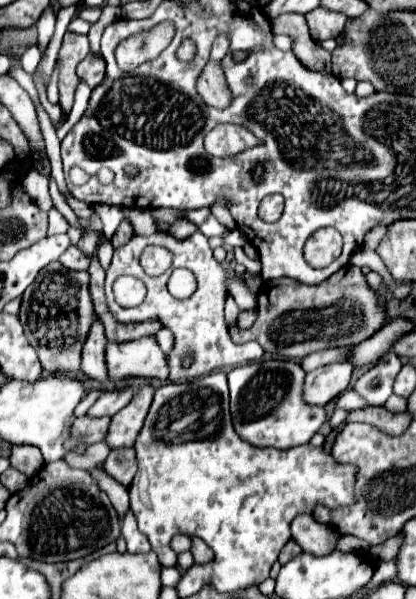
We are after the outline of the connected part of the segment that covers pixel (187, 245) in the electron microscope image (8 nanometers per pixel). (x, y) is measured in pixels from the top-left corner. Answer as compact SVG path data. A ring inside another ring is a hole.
M196 230L186 240L176 240L168 232L156 232L152 236L134 236L128 244L124 244L124 246L114 250L112 262L110 262L108 270L106 270L104 292L106 292L108 308L110 308L110 312L114 314L114 318L118 322L122 322L122 324L136 324L136 322L146 322L146 320L158 320L164 328L168 328L174 334L174 346L172 346L170 352L166 352L168 366L170 366L170 376L168 378L172 382L186 382L186 380L210 374L214 370L232 368L232 366L238 366L238 364L244 364L244 362L254 362L254 360L260 360L262 354L264 354L262 346L256 344L255 341L247 342L247 344L234 344L232 342L232 338L228 334L228 328L226 328L226 322L224 322L224 300L226 300L226 294L228 294L226 278L224 278L224 268L214 258L212 248L208 244L208 238L200 230ZM150 244L164 246L174 256L172 266L162 276L148 276L142 270L142 266L140 266L140 254ZM176 268L188 268L196 276L196 280L198 280L196 292L190 298L186 298L186 300L178 300L178 298L170 296L170 292L166 288L168 278L170 278L172 270L176 270ZM124 274L142 280L146 284L146 288L148 288L148 294L146 294L144 302L138 308L122 308L122 306L118 306L114 302L112 284L114 284L114 280L118 276L124 276ZM186 350L194 352L194 364L188 370L184 370L180 366L180 360L186 354Z

